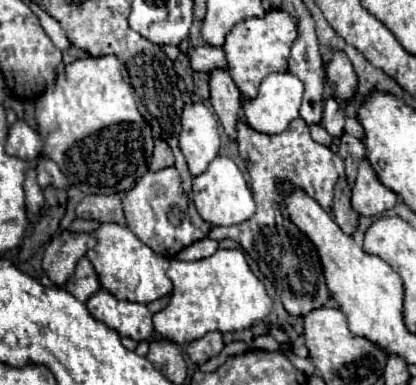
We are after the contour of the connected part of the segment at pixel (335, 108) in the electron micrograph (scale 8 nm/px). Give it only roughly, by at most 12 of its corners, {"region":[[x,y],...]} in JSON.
{"region":[[335,97],[325,99],[321,125],[341,137],[345,111]]}

